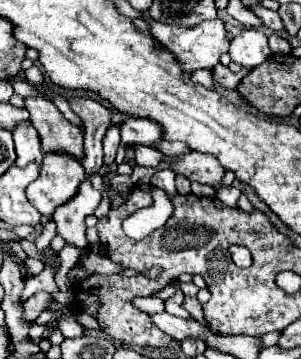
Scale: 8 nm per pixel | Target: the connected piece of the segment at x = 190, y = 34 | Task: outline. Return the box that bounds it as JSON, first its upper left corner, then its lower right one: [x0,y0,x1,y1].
[148,19,230,73]

